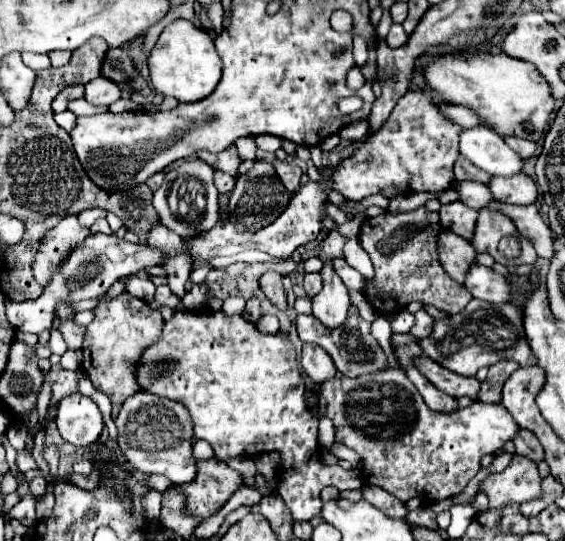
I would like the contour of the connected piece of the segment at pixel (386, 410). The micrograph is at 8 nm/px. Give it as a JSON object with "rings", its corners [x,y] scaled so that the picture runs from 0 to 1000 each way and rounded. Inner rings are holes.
{"rings":[[[671,586],[657,601],[657,616],[681,645],[692,678],[632,701],[607,693],[568,712],[568,730],[582,745],[579,771],[593,778],[596,819],[614,823],[642,845],[642,882],[650,893],[688,908],[710,926],[738,919],[752,933],[763,933],[812,915],[848,871],[851,845],[887,837],[890,823],[908,815],[922,789],[887,745],[841,741],[805,763],[763,760],[696,660],[688,593]],[[600,756],[607,771],[596,778]]]}

